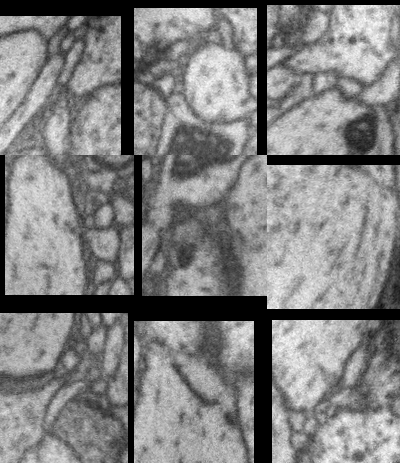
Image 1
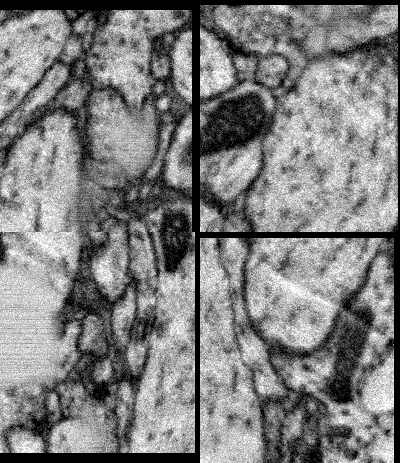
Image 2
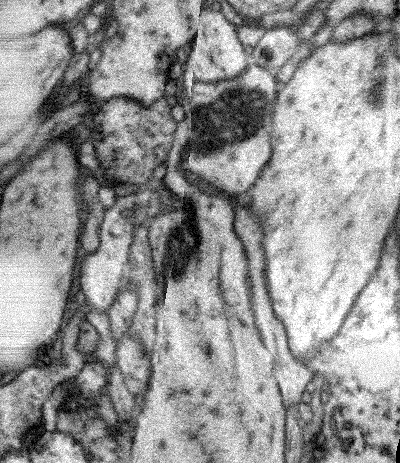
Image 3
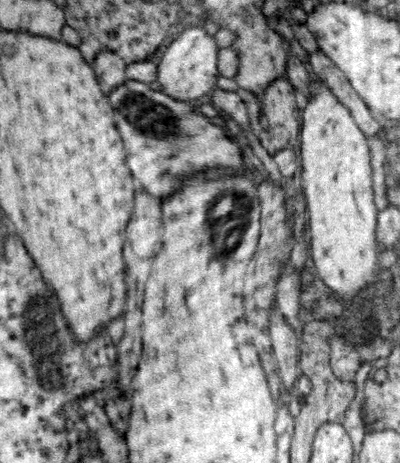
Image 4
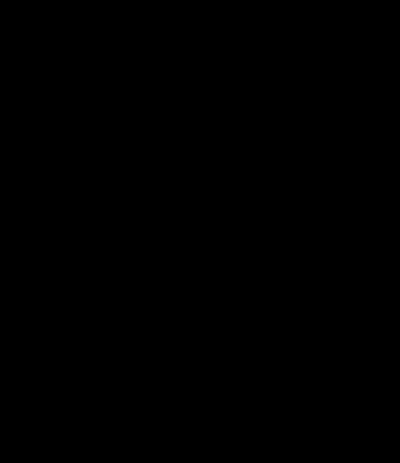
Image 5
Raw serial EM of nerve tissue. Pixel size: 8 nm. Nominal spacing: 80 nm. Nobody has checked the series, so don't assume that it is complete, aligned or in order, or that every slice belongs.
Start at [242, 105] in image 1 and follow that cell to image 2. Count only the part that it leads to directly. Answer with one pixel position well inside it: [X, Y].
[204, 66]

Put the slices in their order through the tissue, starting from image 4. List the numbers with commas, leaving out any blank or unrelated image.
4, 2, 3, 1

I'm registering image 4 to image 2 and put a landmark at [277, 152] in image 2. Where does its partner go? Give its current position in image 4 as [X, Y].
[114, 151]

